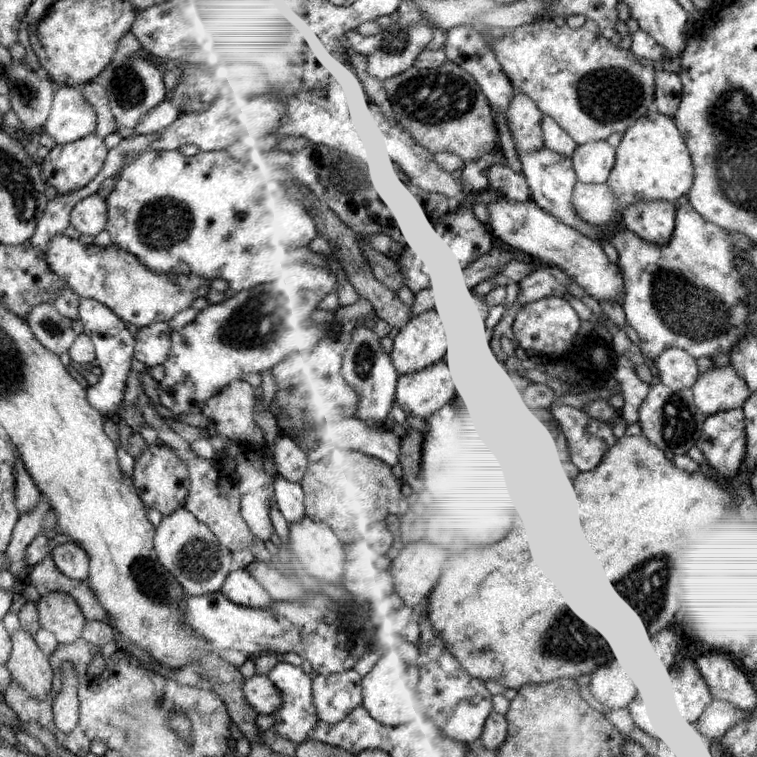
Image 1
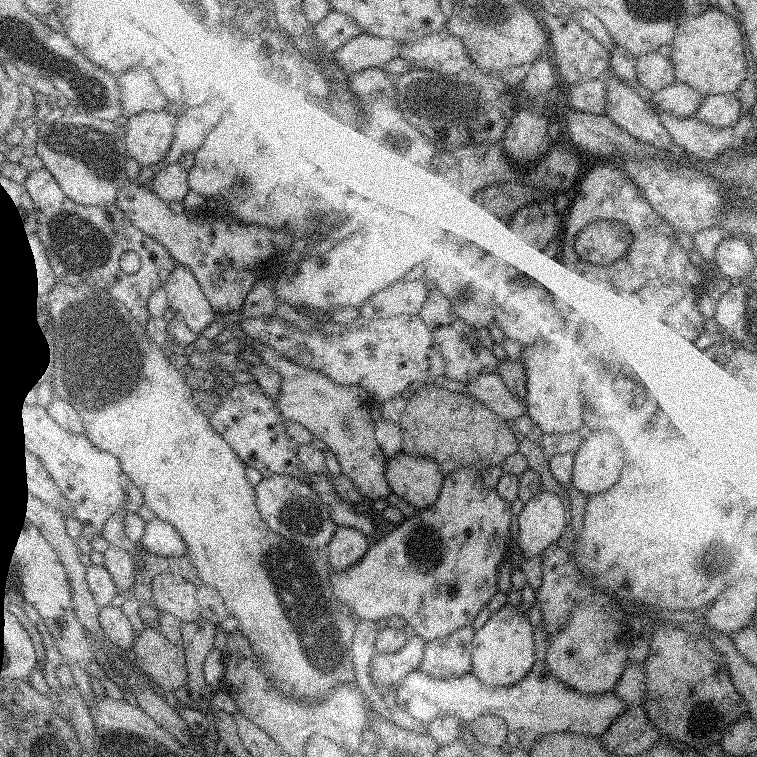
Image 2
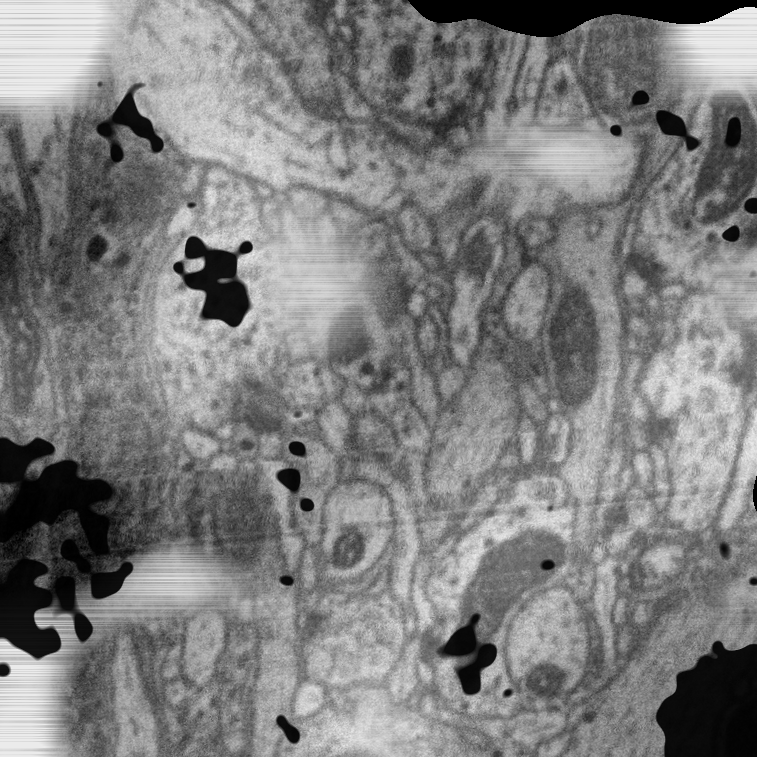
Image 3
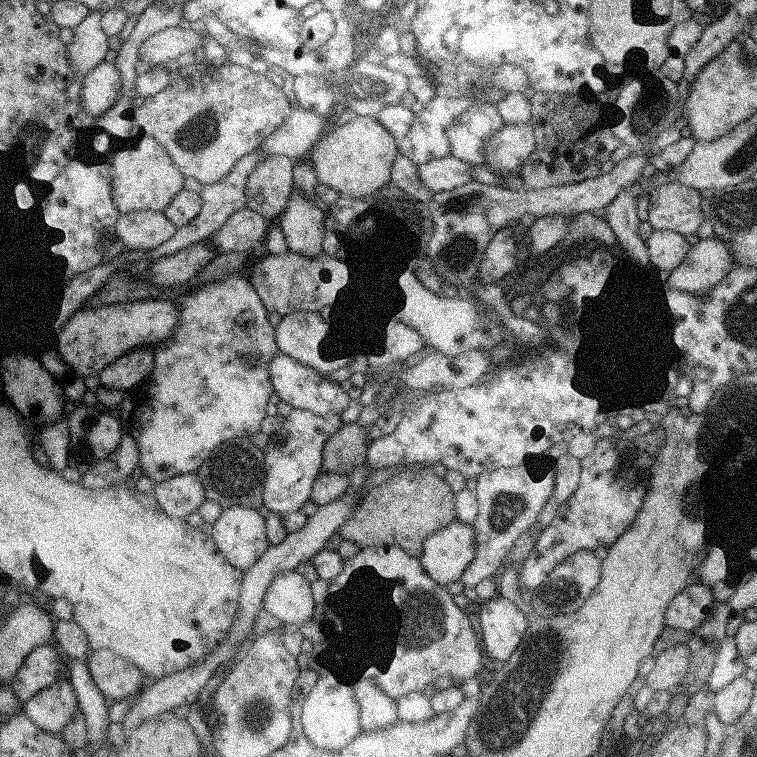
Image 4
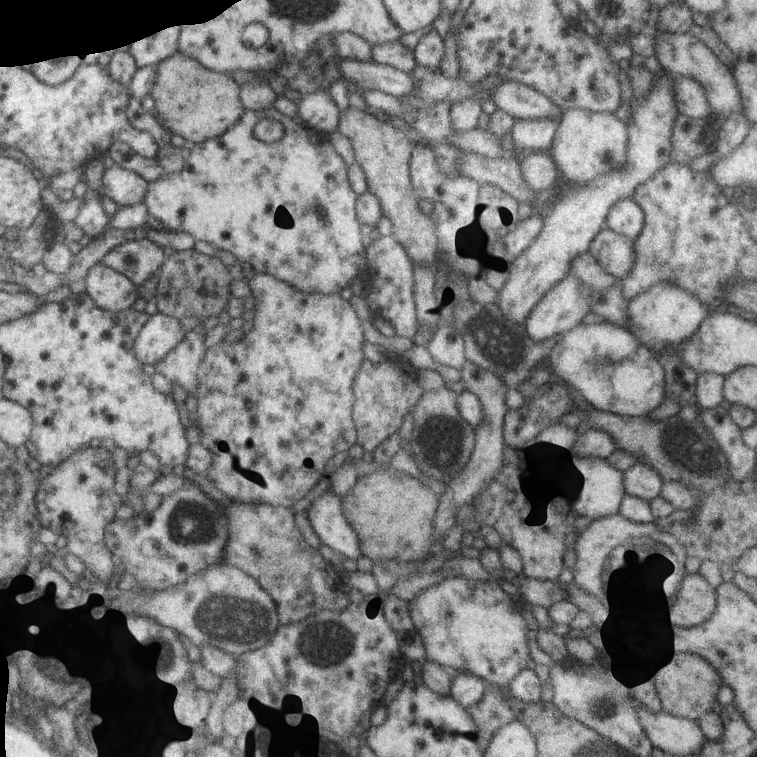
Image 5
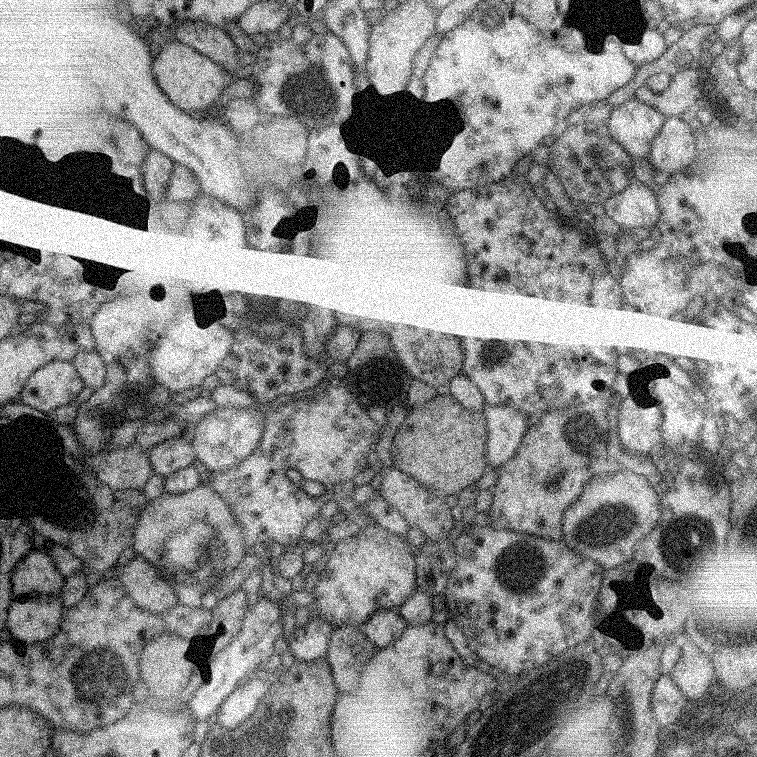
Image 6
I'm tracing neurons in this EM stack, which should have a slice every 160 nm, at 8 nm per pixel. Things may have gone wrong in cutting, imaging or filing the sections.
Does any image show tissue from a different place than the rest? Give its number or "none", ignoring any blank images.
3

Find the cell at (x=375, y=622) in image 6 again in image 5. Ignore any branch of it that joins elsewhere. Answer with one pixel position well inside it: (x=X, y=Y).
(x=467, y=688)

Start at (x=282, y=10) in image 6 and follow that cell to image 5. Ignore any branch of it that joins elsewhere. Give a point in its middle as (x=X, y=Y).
(x=524, y=102)

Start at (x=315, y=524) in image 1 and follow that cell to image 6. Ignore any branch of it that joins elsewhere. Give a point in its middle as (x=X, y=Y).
(x=506, y=425)

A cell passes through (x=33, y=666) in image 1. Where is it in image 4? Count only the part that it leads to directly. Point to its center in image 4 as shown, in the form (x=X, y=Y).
(x=680, y=751)

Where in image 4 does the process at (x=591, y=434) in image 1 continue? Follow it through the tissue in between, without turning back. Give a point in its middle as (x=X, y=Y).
(x=182, y=495)

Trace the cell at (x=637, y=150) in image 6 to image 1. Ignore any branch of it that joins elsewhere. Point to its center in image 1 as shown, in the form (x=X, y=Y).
(x=72, y=167)

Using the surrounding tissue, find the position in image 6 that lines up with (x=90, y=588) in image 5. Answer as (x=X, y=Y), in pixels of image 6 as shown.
(x=736, y=470)

